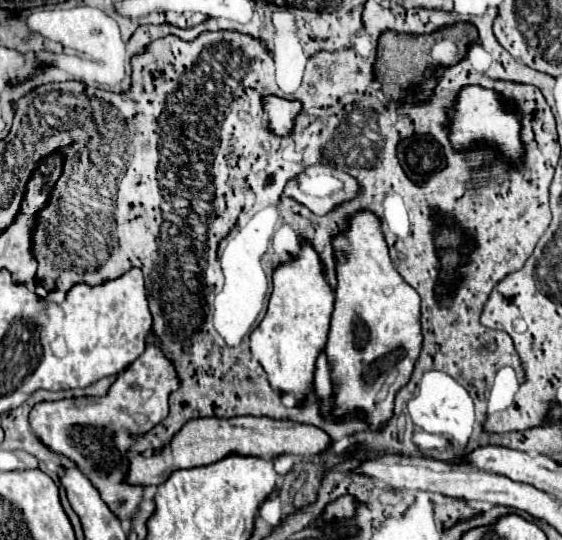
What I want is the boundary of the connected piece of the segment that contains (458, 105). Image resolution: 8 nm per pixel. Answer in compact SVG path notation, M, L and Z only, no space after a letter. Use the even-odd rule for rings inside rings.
M464 85L458 91L452 105L448 107L446 131L448 131L452 147L460 153L486 149L486 151L492 151L496 157L502 157L504 161L508 161L508 165L518 171L524 165L526 149L524 149L524 143L520 137L522 115L516 109L516 103L506 99L496 89L488 89L488 87L480 87L480 85Z

